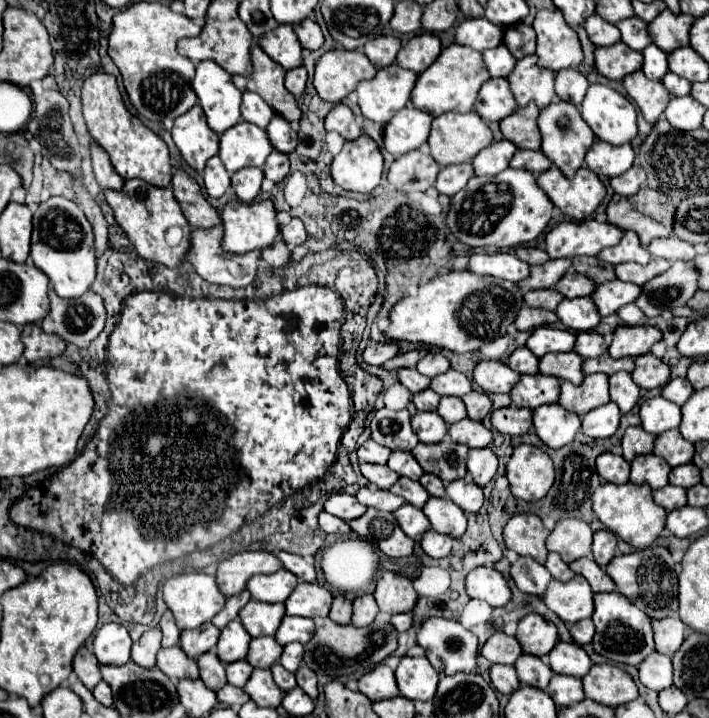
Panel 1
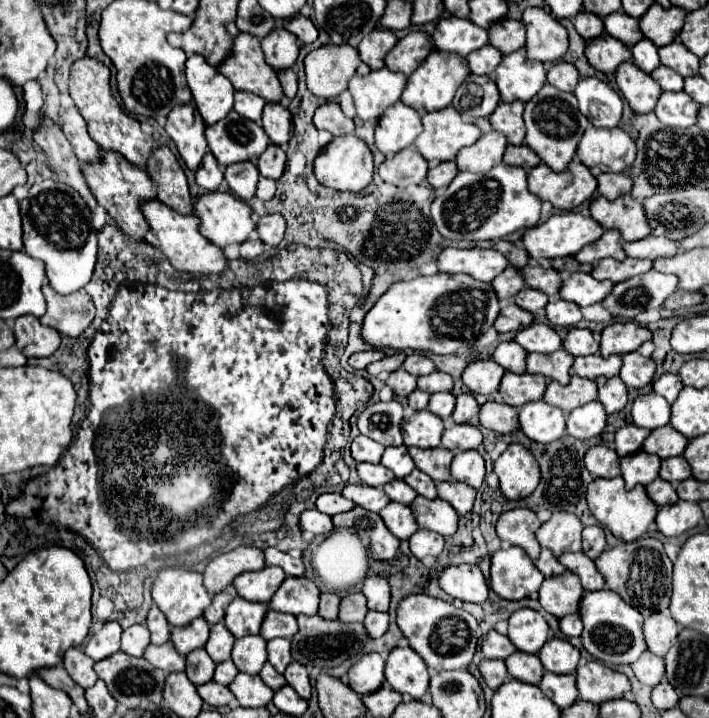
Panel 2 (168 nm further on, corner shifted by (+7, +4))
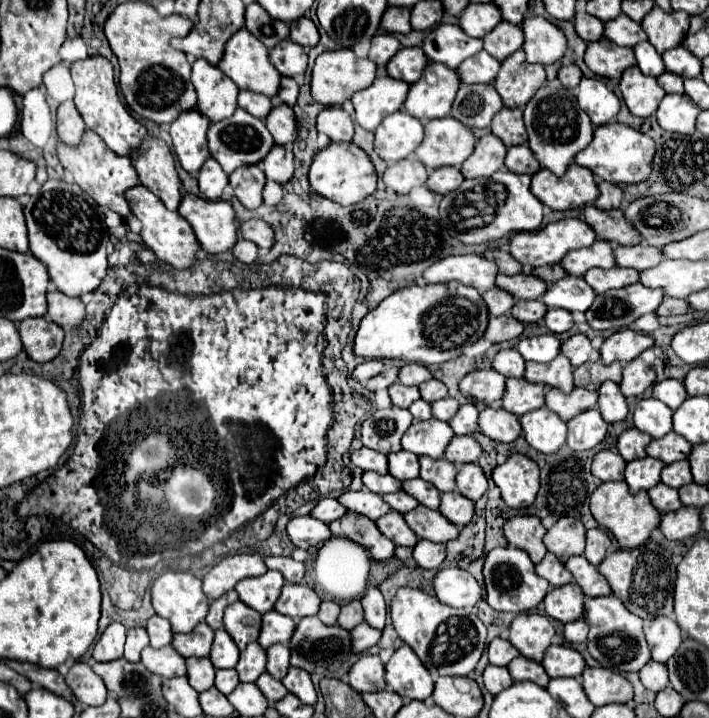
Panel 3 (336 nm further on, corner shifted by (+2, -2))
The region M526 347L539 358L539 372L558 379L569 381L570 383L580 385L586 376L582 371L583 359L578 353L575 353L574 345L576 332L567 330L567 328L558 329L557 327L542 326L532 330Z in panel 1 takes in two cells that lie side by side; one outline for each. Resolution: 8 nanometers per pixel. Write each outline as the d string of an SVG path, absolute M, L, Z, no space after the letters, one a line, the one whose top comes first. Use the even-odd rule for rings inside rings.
M542 326L532 330L526 347L535 354L537 358L543 357L549 352L570 352L574 351L576 332L567 328Z
M549 352L539 358L539 372L580 385L586 376L582 371L583 359L578 353Z

